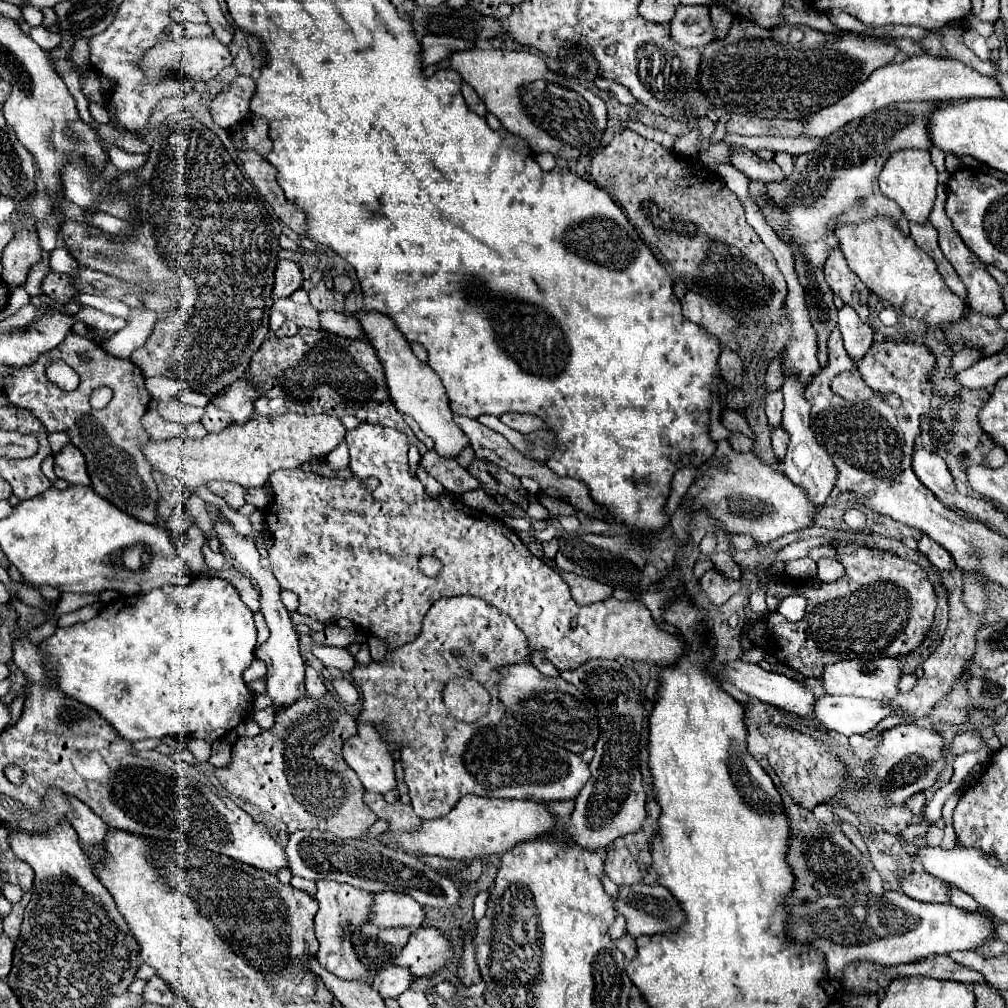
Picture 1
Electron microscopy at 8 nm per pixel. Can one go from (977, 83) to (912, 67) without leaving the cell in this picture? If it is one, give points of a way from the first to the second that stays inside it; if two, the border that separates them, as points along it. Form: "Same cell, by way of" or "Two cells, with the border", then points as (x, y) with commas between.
Same cell, by way of (929, 64)

